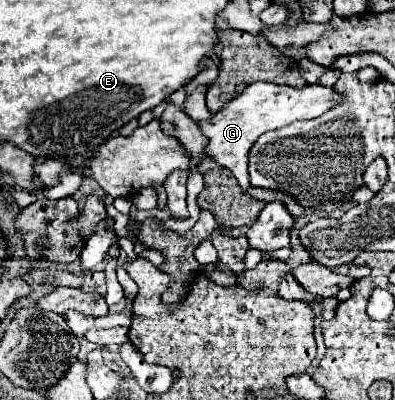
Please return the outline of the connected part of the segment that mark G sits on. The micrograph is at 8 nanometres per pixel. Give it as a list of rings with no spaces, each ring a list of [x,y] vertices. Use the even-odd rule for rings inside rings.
[[[251,83],[241,95],[231,99],[221,111],[213,113],[211,119],[197,123],[201,127],[201,133],[209,141],[203,153],[209,159],[217,161],[221,167],[227,167],[237,177],[241,191],[245,193],[249,189],[247,153],[257,141],[257,137],[263,135],[265,131],[281,129],[297,119],[319,117],[321,113],[329,111],[337,101],[341,101],[341,97],[333,93],[331,87],[323,87],[323,85],[305,85],[303,89],[297,89],[275,83]]]

